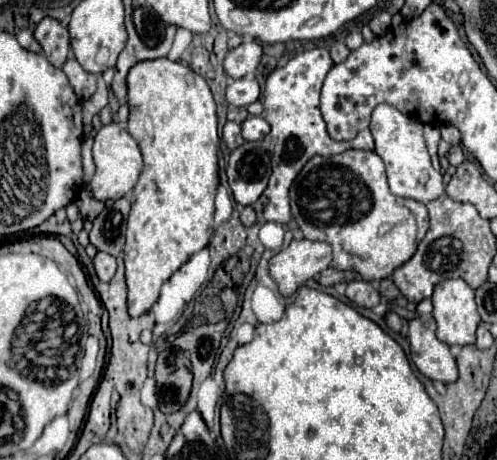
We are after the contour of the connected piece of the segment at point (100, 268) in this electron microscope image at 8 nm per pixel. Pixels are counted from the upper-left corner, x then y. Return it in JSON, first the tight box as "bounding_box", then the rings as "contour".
{"bounding_box":[93,253,115,281],"contour":[[[97,253],[97,257],[93,259],[93,265],[95,265],[95,271],[97,271],[97,277],[101,281],[109,281],[113,275],[115,275],[115,257],[111,257],[109,253]]]}

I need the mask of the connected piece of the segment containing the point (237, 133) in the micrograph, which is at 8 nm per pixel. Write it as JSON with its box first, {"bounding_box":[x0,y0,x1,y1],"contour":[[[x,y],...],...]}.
{"bounding_box":[223,121,243,151],"contour":[[[227,121],[225,127],[223,127],[223,141],[225,141],[225,145],[227,145],[231,151],[237,149],[239,145],[243,145],[241,127],[239,127],[237,123],[233,123],[233,121]]]}

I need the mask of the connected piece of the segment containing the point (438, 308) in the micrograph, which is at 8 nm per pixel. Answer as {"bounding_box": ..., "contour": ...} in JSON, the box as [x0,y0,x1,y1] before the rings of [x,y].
{"bounding_box":[431,279,481,345],"contour":[[[447,279],[435,287],[431,297],[433,301],[433,317],[437,321],[437,339],[447,345],[473,345],[475,343],[475,329],[481,323],[477,305],[475,305],[475,291],[463,279]]]}

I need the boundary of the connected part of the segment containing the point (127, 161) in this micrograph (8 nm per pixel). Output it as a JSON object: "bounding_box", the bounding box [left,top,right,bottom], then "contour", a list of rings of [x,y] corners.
{"bounding_box":[89,123,143,201],"contour":[[[109,123],[99,129],[95,135],[95,145],[93,145],[93,161],[95,161],[95,175],[89,183],[91,193],[97,201],[109,201],[109,199],[121,199],[125,197],[137,183],[137,177],[143,167],[143,157],[137,147],[137,141],[123,129],[119,123]]]}

